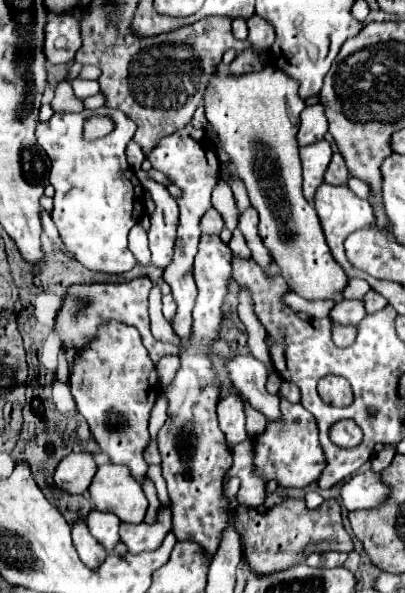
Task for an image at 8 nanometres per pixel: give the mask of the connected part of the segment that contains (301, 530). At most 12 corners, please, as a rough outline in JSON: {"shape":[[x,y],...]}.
{"shape":[[286,498],[240,506],[236,528],[258,574],[312,552],[352,552],[340,504]]}

